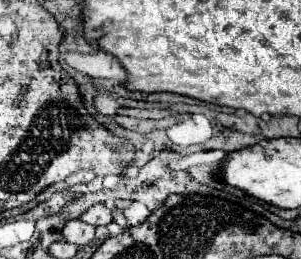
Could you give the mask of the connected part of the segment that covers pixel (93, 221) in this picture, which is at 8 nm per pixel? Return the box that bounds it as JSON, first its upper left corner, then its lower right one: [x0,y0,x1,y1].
[81,204,113,226]

